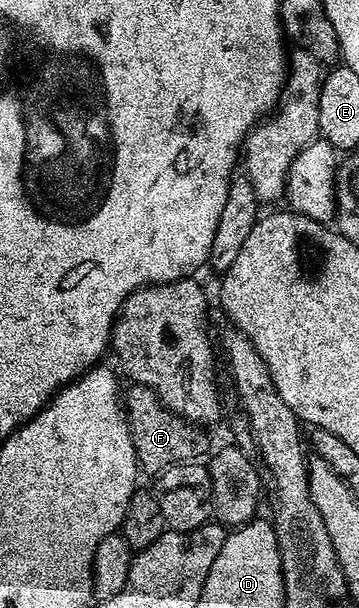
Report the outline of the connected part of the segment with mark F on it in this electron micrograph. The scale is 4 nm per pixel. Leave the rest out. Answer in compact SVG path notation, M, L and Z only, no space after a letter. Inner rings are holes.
M132 384L128 393L123 393L122 407L126 413L128 432L132 435L136 463L151 474L164 472L175 464L194 464L203 461L209 455L208 436L203 427L176 416L161 400L141 384ZM208 452L208 453L207 453Z

